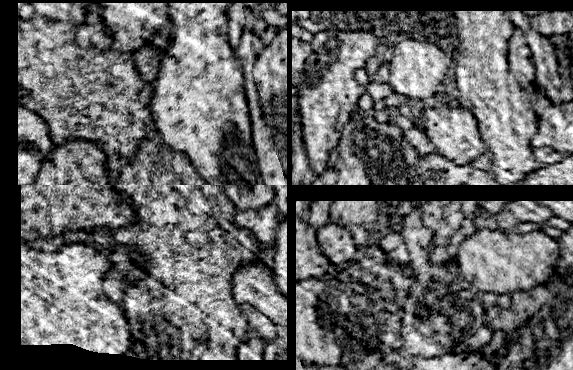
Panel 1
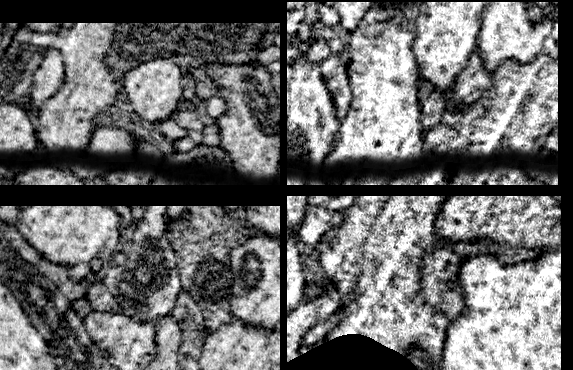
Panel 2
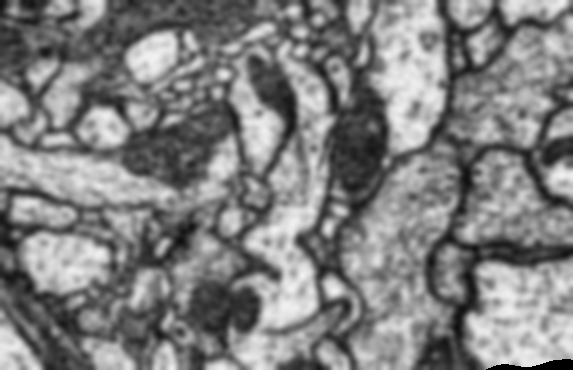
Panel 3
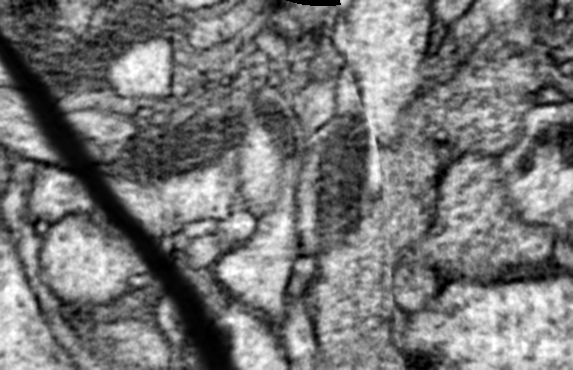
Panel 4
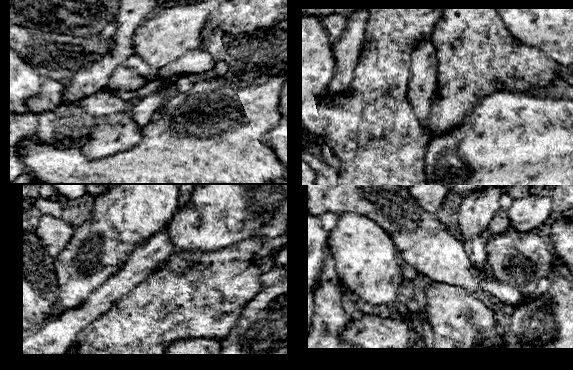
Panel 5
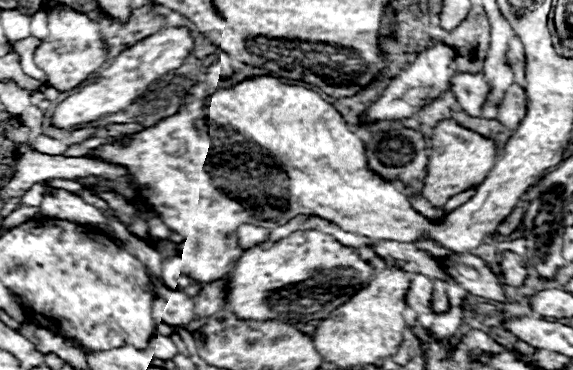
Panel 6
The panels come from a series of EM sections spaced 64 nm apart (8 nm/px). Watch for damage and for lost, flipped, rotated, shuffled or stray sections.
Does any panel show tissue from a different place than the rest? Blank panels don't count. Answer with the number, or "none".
6

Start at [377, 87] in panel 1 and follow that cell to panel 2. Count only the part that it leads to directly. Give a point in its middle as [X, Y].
[187, 120]

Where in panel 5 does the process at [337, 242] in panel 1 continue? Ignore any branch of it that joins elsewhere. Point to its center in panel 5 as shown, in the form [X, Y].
[528, 214]

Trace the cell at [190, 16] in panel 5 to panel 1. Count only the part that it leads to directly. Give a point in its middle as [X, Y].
[417, 70]

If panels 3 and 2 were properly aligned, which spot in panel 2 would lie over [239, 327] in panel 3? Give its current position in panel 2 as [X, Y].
[241, 295]

